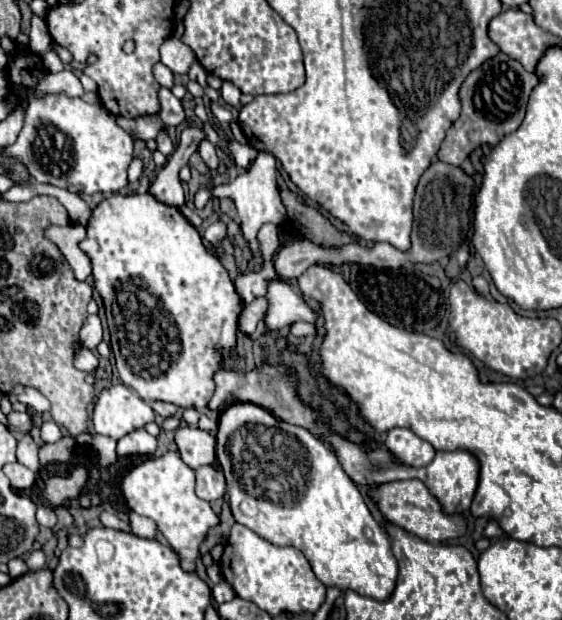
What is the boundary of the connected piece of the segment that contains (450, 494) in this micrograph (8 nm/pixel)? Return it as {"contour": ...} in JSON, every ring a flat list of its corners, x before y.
{"contour":[[462,449,438,451,430,465,416,467,416,469,414,467,396,467,396,473,398,473,396,477,392,477,392,473,390,473,390,479,408,479,408,477,420,479,430,489,430,493,442,503,446,513,462,513,462,511,470,509,472,497,476,493,478,475,480,475,480,463,472,453,462,451]]}

